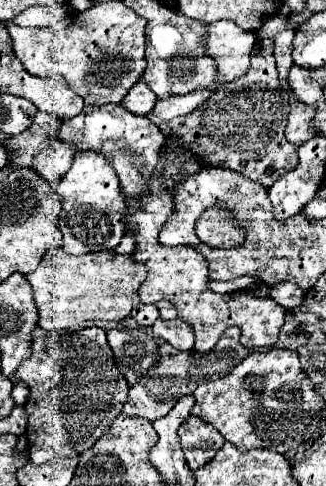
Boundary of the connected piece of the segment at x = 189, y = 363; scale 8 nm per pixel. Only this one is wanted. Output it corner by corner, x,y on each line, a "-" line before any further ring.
229,327
223,337
219,339
217,347
213,351
207,351
205,355
199,355
199,351
175,351
169,343
163,343
159,347
159,361
153,367
151,373
143,375
135,385
129,387
129,395
127,395
127,403
123,405
125,415
129,417
143,417
149,421
161,419
167,415
169,409
173,409
173,403
177,403
177,399
181,395
189,395
197,389
197,385
201,385
205,381
205,377
209,379
217,379
223,377
225,373
229,373
239,361
243,361
253,349
247,349
239,343
241,337
241,329
237,327

